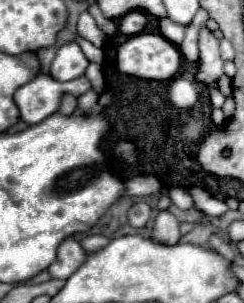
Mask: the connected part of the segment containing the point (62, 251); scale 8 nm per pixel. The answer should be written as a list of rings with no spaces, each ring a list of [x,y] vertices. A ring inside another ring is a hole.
[[[66,238],[60,246],[58,246],[58,258],[56,262],[48,268],[52,278],[70,278],[82,264],[84,258],[88,258],[88,254],[84,252],[84,248],[80,246],[80,242],[76,242],[74,238]]]

